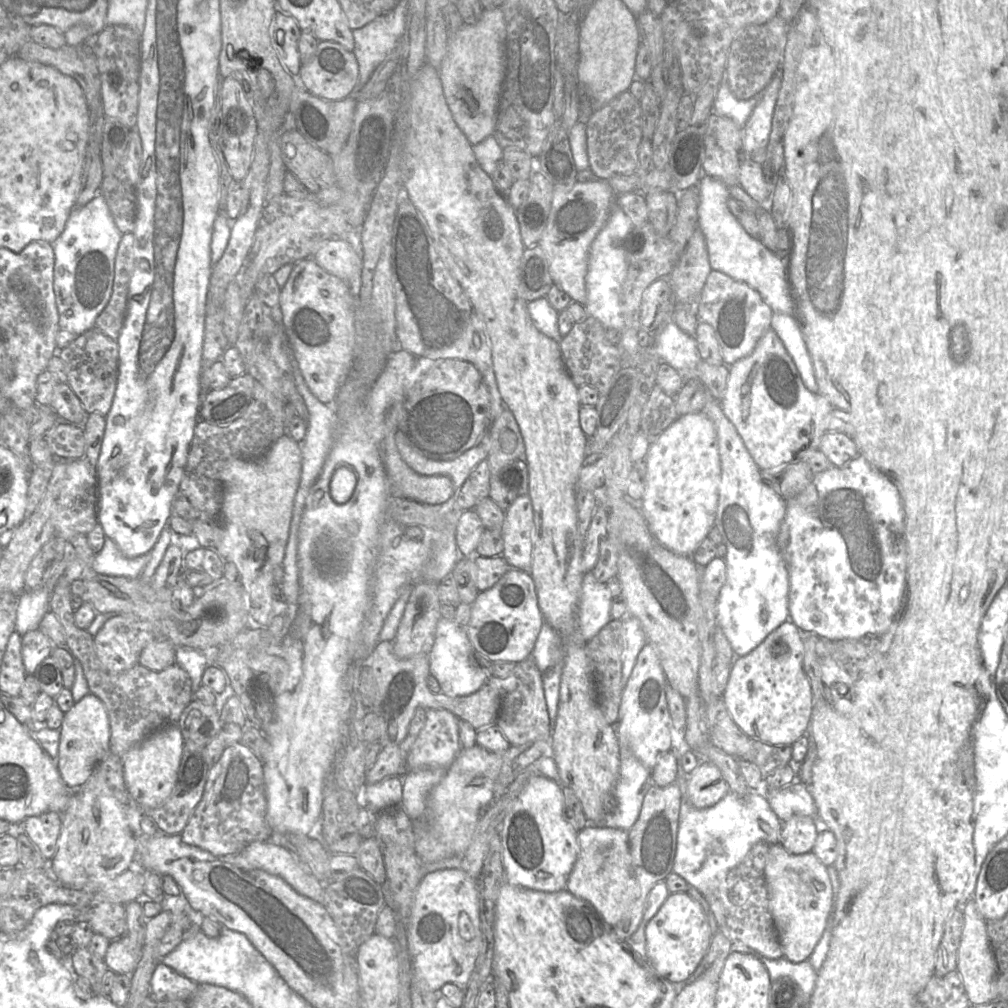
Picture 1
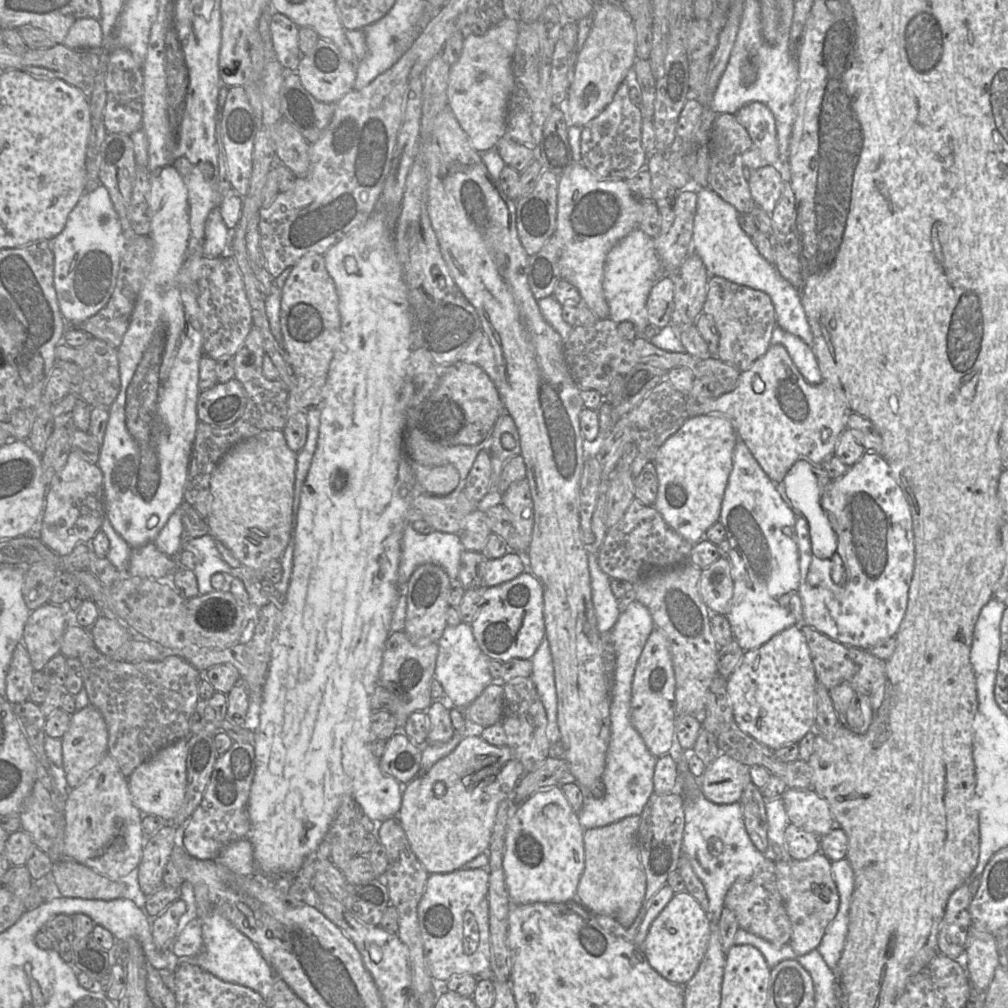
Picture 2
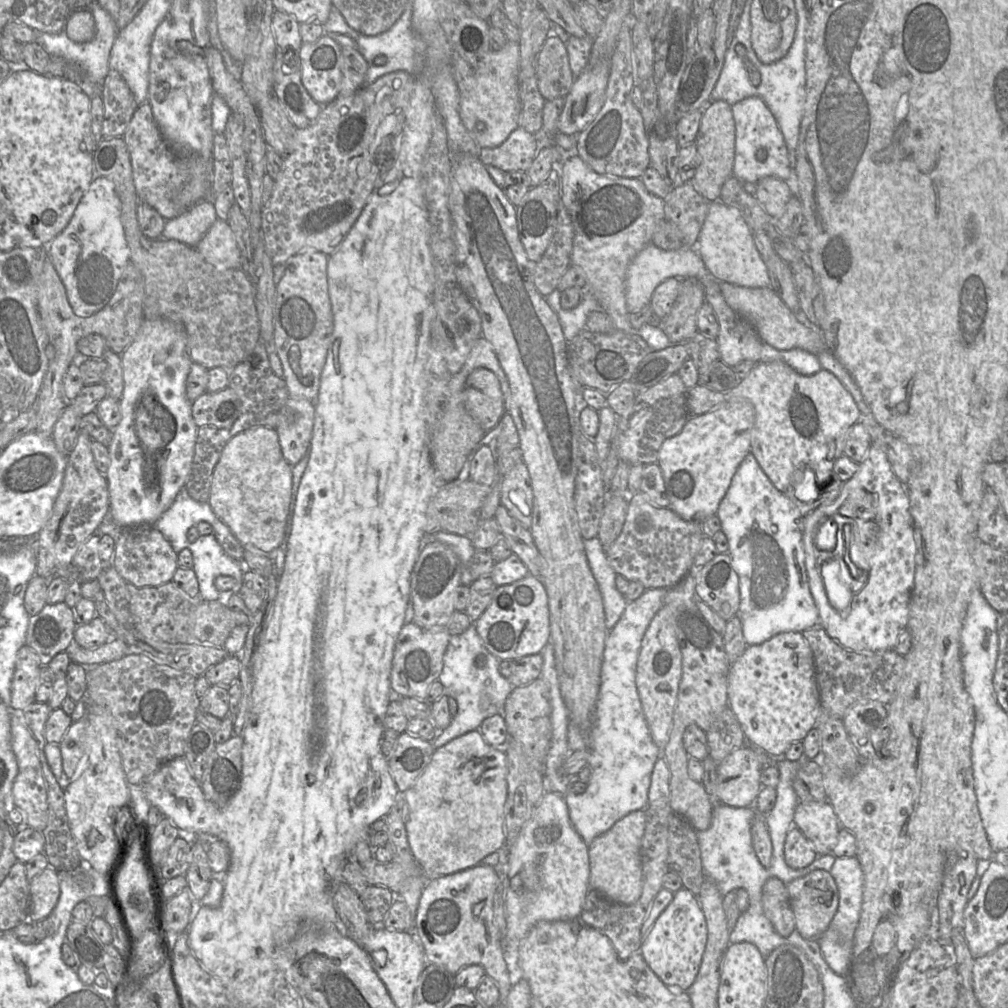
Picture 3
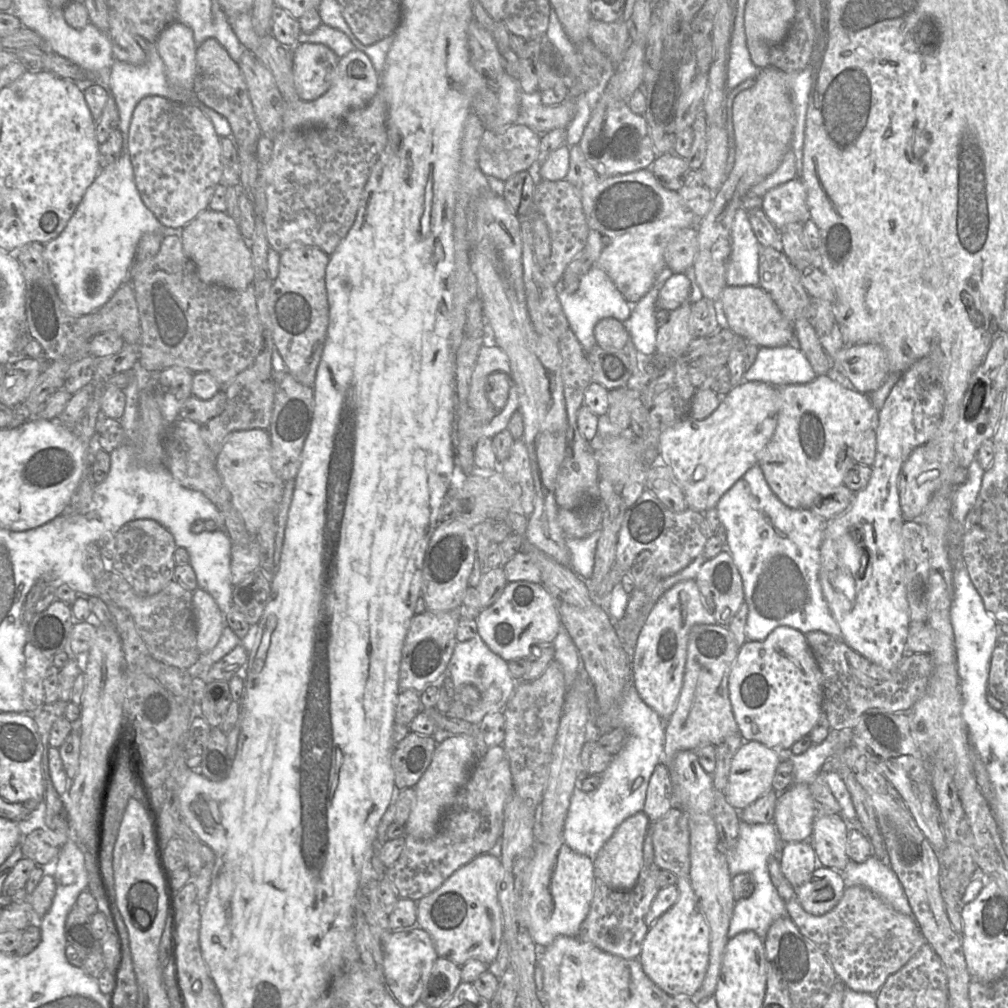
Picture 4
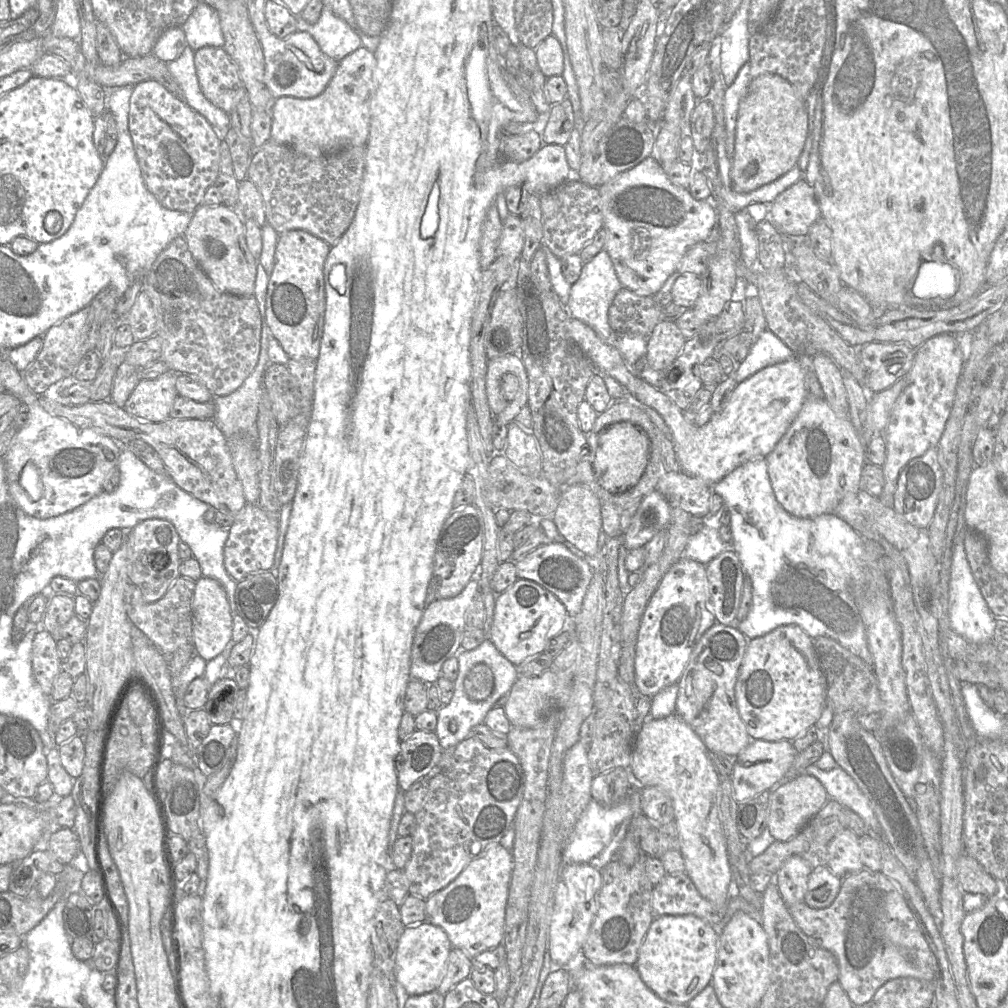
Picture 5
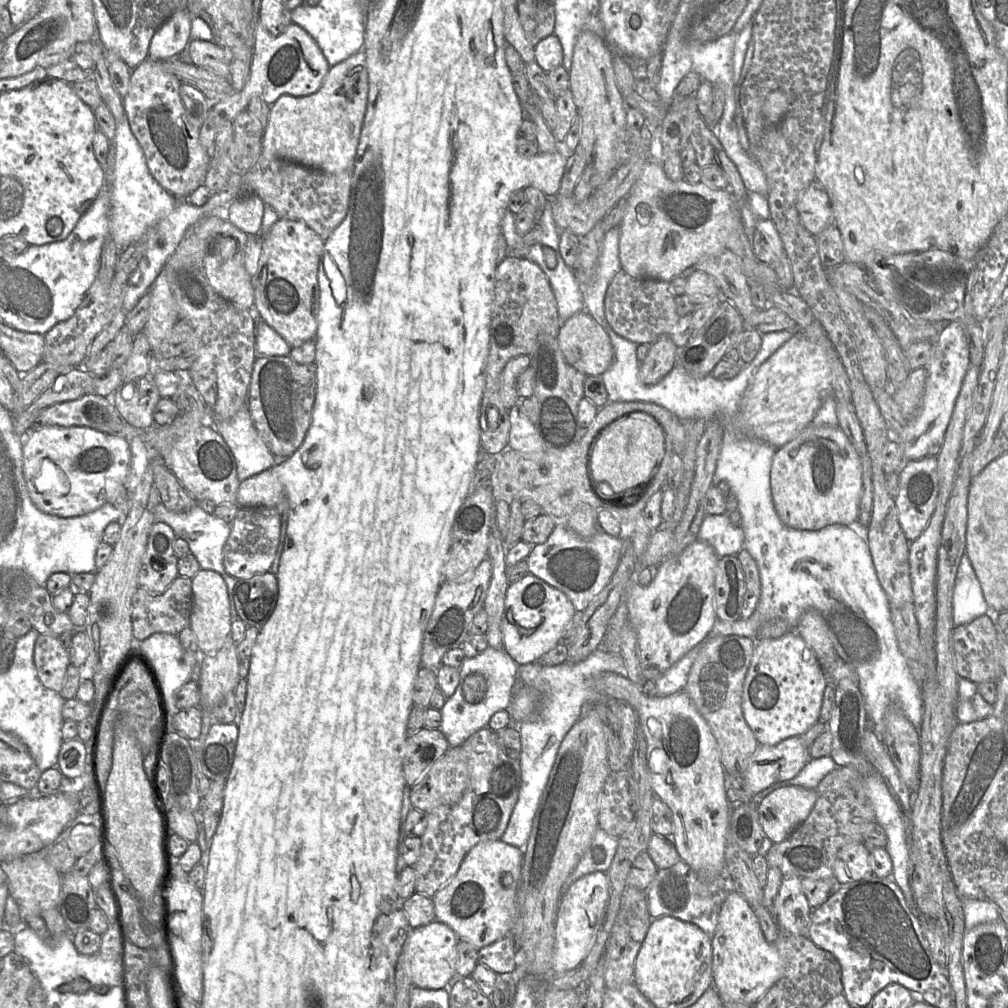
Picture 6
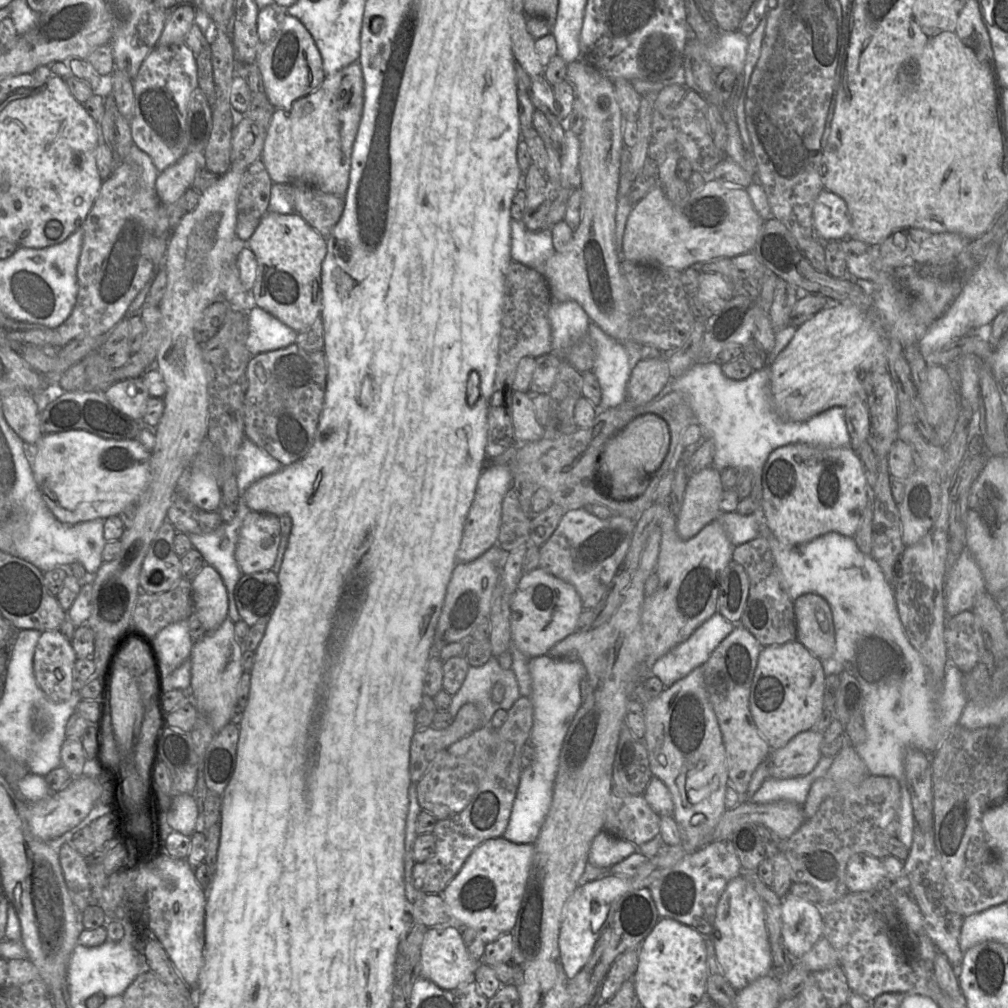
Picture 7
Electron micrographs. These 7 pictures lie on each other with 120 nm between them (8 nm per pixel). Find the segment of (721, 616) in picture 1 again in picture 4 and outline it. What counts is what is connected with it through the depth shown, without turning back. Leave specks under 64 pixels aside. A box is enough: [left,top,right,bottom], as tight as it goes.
[716,464,842,641]

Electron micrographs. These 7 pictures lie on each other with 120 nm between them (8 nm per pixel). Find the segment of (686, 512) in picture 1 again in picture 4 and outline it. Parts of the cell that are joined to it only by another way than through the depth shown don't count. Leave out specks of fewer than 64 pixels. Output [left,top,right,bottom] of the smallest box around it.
[659,381,781,513]

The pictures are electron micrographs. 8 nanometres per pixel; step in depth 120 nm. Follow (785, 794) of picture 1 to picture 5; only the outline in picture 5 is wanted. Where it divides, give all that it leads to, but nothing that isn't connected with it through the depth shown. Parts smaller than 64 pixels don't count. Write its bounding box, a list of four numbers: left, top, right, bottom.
[827,828,864,879]

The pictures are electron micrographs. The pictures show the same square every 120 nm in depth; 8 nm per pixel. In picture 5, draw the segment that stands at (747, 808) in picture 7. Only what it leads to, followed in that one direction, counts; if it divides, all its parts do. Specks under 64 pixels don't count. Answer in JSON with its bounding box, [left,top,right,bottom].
[768,774,828,841]

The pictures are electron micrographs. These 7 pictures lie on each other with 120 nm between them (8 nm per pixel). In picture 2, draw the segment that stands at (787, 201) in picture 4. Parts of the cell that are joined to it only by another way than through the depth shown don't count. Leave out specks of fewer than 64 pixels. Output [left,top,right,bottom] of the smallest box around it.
[748,166,783,214]

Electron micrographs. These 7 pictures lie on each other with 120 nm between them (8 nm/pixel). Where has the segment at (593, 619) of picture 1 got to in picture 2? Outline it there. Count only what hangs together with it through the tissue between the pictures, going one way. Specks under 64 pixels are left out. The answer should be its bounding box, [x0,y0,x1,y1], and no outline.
[587,553,621,633]

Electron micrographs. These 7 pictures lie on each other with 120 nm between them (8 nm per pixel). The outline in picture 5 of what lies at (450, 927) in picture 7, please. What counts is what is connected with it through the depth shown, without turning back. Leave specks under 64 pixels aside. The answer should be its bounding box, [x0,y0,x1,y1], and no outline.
[396,920,451,995]

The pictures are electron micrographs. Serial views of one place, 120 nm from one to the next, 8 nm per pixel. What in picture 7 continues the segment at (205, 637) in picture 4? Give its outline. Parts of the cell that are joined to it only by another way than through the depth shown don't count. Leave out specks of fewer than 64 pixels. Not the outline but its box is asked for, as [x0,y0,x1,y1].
[191,564,228,633]

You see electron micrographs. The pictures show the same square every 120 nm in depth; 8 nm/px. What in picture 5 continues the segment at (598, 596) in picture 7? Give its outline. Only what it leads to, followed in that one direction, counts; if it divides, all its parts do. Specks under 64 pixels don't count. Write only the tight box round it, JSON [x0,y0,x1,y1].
[515,543,594,616]

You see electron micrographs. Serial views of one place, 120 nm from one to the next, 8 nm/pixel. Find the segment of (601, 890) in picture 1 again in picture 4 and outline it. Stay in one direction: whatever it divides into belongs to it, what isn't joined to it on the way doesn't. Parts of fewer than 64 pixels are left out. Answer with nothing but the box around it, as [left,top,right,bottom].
[593,811,650,890]

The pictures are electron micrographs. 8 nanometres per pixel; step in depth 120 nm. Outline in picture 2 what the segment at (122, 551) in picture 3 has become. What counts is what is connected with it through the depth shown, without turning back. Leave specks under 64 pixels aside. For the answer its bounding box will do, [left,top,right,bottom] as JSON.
[127,542,178,580]

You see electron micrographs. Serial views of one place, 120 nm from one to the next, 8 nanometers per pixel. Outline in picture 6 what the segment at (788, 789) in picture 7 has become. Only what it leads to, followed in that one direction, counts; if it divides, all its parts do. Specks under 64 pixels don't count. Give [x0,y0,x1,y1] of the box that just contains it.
[756,755,837,804]

